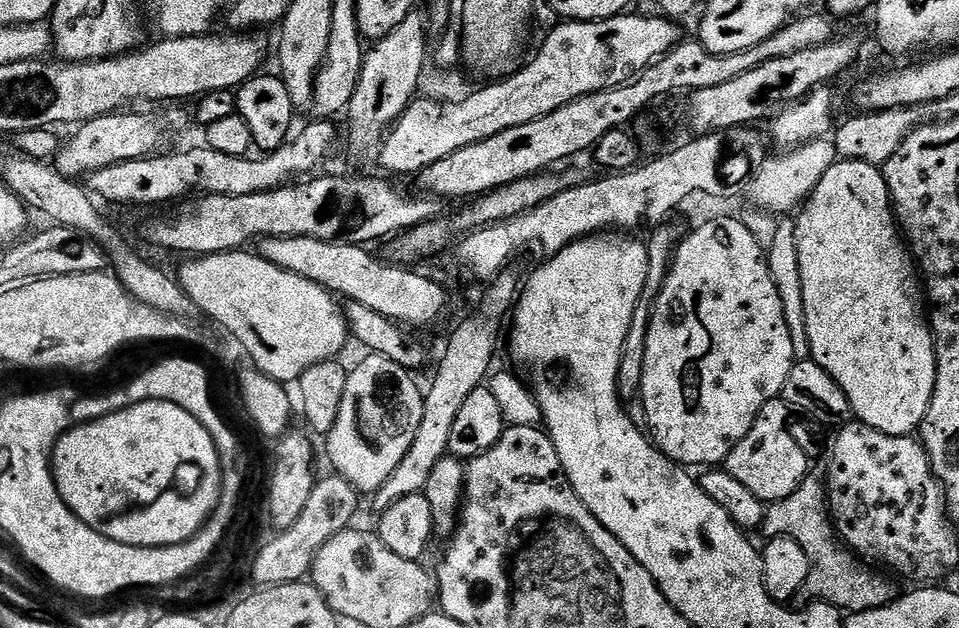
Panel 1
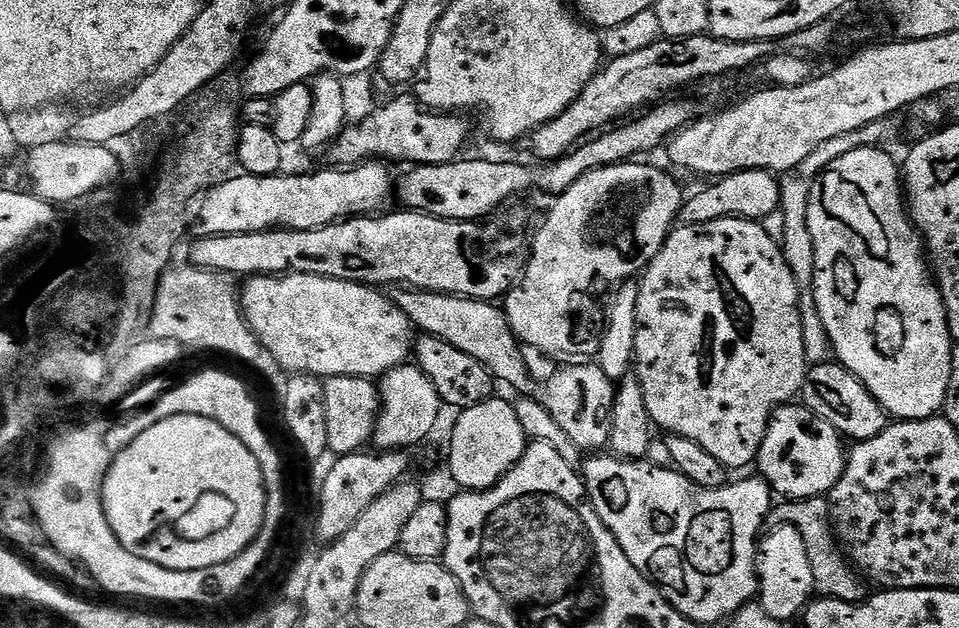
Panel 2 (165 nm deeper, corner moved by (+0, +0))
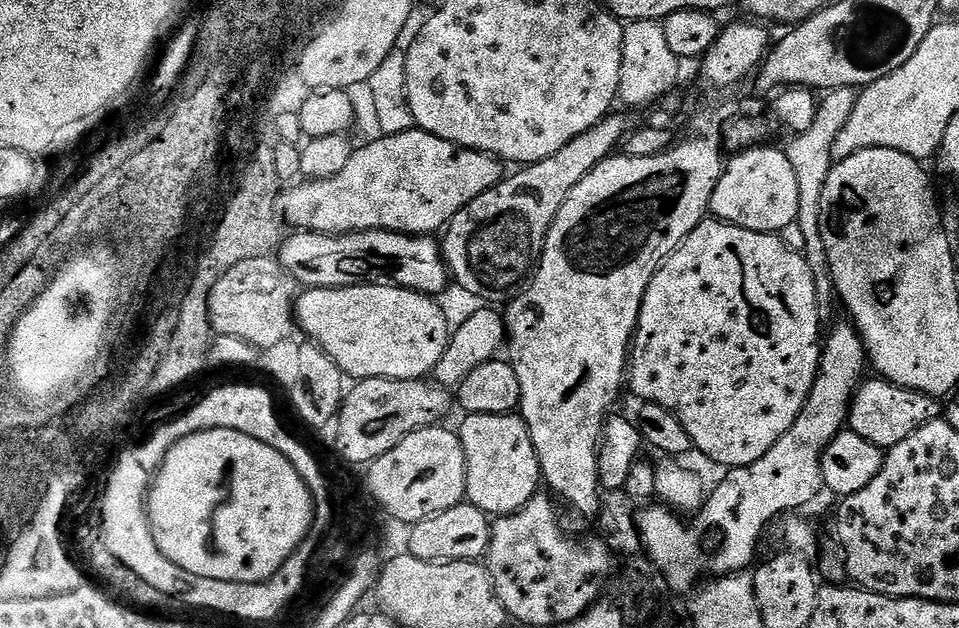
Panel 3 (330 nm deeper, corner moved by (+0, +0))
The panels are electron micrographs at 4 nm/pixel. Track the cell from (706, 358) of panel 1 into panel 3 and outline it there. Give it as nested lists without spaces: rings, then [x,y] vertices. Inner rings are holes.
[[[706,218],[701,224],[671,252],[663,266],[654,274],[650,286],[644,295],[640,317],[636,323],[636,335],[630,349],[630,388],[637,396],[637,401],[651,402],[670,410],[678,422],[690,434],[693,449],[704,456],[709,456],[724,470],[749,468],[754,462],[782,438],[794,426],[806,398],[816,381],[816,373],[820,371],[820,354],[822,351],[822,321],[818,314],[818,298],[814,286],[814,274],[810,274],[810,266],[803,252],[790,250],[779,235],[770,232],[755,232],[739,228],[733,224],[725,224],[723,220]]]

